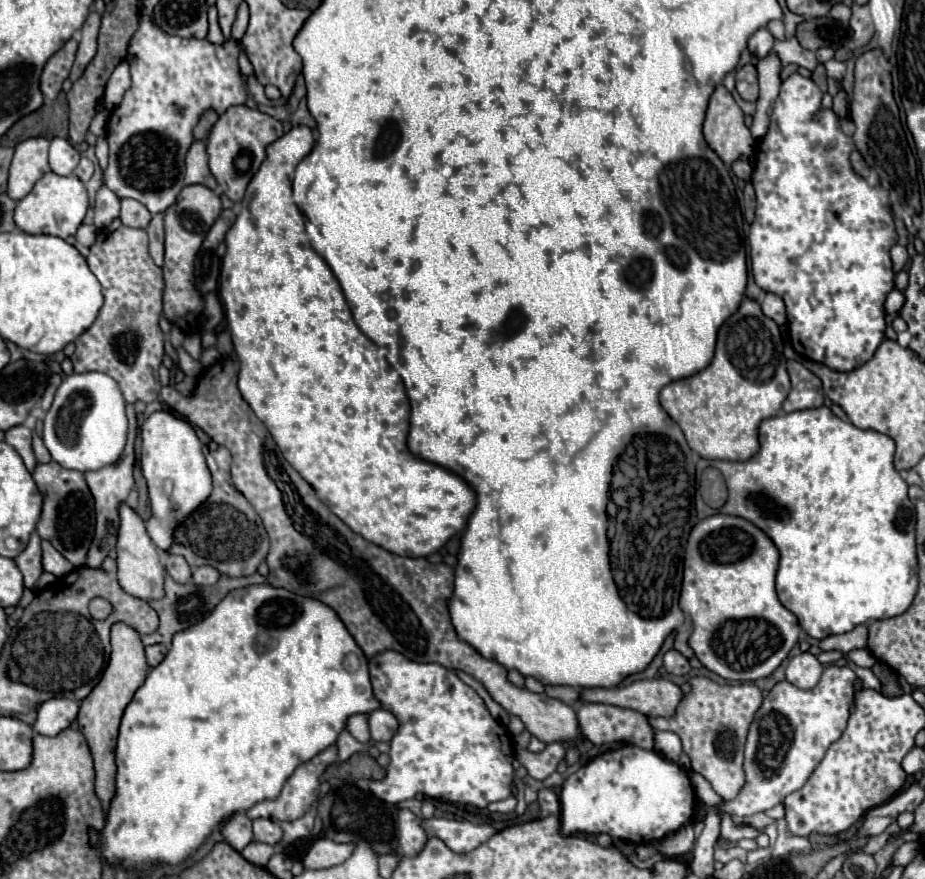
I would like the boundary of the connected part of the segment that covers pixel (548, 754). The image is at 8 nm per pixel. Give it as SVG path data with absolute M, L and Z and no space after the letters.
M556 742L556 744L548 744L546 750L540 754L534 754L528 750L516 752L516 758L534 780L544 780L556 770L558 762L564 760L564 754L566 754L566 748Z

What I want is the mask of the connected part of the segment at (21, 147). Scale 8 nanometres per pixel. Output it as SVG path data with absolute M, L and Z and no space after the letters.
M28 138L16 146L10 178L8 178L8 196L14 200L24 198L38 178L50 172L48 166L48 140L46 138Z

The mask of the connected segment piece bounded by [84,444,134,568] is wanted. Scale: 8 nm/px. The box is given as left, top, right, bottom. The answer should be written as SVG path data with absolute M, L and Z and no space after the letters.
M128 444L124 448L126 452L122 454L122 458L110 466L104 466L102 470L94 470L94 472L86 472L86 484L90 486L90 492L94 496L96 502L96 534L88 552L88 560L86 566L88 568L100 568L104 558L108 556L110 548L114 548L116 544L116 534L118 534L118 506L124 502L124 498L128 496L128 492L134 488L134 478L132 478L132 470L134 470L134 446Z

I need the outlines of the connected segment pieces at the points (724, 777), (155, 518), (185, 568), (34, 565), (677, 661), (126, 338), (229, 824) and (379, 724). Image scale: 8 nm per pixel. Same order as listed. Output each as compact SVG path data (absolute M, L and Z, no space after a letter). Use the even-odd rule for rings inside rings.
M690 678L692 692L680 702L676 716L672 718L650 718L656 730L670 730L680 736L684 752L692 762L692 770L702 774L712 790L724 798L732 800L744 786L742 762L744 744L750 722L762 704L762 692L754 684L716 684L710 678Z
M160 410L146 418L146 422L140 428L142 436L142 456L140 456L140 468L148 482L148 494L150 494L150 506L152 506L152 518L146 522L146 530L152 538L152 542L160 550L168 550L172 544L172 532L174 528L186 520L186 516L196 510L212 492L212 478L202 454L202 444L194 432L194 428L186 422L176 418L174 414ZM170 480L172 482L172 494L166 496L162 492L162 484Z
M168 556L168 560L166 560L166 570L168 570L168 574L176 580L176 582L188 582L190 580L190 576L192 576L192 572L190 572L190 566L188 566L188 562L182 558L182 556Z
M32 532L30 542L26 546L26 550L22 554L18 554L14 558L18 570L24 576L24 584L26 588L34 588L34 584L38 582L38 578L42 576L42 552L40 552L40 536L36 532Z
M670 650L664 656L664 668L674 676L686 676L690 672L690 662L680 652Z
M114 222L98 232L96 242L90 248L88 266L102 284L102 296L104 306L94 320L94 324L76 338L76 350L70 356L74 364L74 372L104 372L110 378L114 378L122 390L122 396L128 404L134 404L136 400L142 402L154 402L160 396L160 380L158 380L158 366L164 358L164 334L158 326L160 314L162 314L162 270L152 262L148 254L148 236L140 228L128 228L120 224L114 228Z
M236 812L222 822L220 832L224 840L240 852L246 844L252 842L252 820L244 812Z
M380 708L368 714L368 726L374 742L380 742L380 740L388 742L392 738L392 732L396 732L398 728L398 720L392 716L392 712Z

